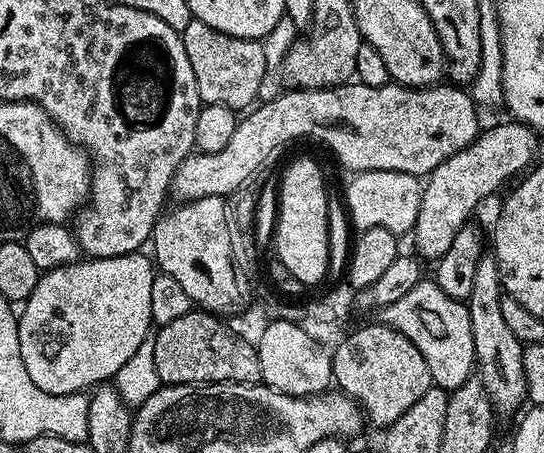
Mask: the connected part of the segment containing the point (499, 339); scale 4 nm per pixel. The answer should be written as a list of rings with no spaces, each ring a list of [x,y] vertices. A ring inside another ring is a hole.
[[[484,253],[476,265],[476,274],[472,284],[472,293],[468,300],[470,316],[472,317],[472,341],[474,342],[474,362],[477,378],[482,380],[484,389],[490,398],[490,404],[499,416],[510,415],[522,399],[527,398],[526,378],[524,377],[524,361],[522,352],[524,344],[508,329],[504,321],[500,301],[504,294],[502,278],[498,263],[493,254]]]

